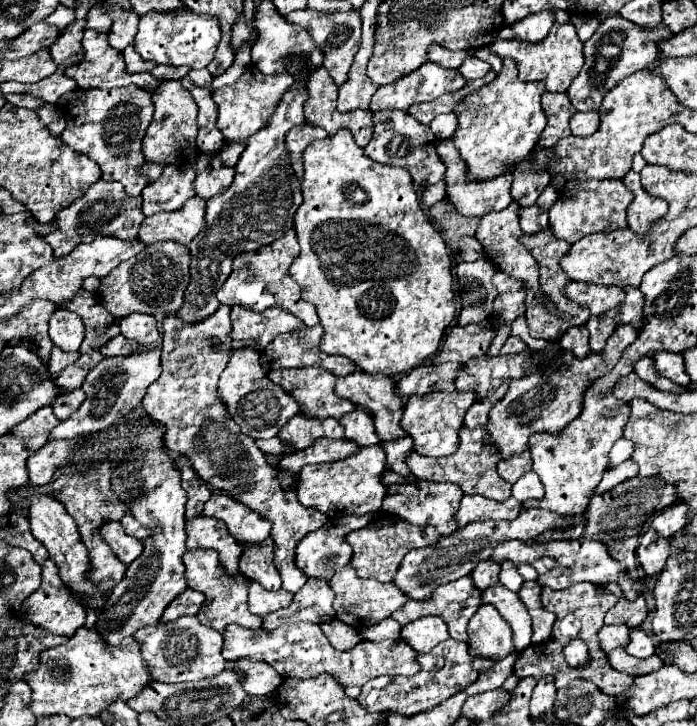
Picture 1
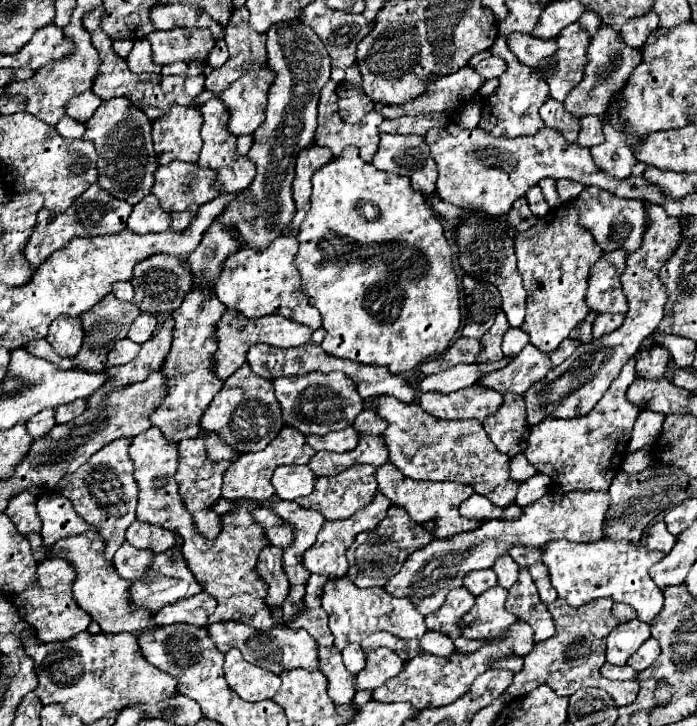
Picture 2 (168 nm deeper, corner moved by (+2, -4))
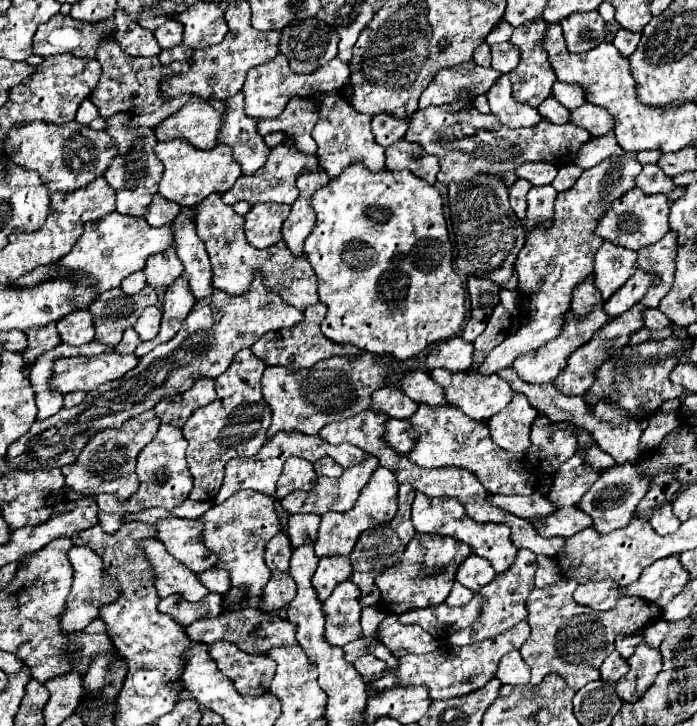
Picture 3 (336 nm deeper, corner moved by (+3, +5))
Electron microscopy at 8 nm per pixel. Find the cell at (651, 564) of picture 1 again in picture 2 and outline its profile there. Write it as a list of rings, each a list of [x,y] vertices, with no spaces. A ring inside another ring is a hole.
[[[657,521],[653,523],[649,529],[647,529],[647,535],[645,535],[645,545],[649,551],[661,551],[661,553],[669,553],[675,545],[675,537],[667,531],[665,523],[663,521]]]

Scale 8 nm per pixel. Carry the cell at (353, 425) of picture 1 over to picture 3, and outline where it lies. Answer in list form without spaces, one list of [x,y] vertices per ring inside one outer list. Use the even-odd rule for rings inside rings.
[[[386,386],[374,392],[372,408],[390,414],[390,418],[410,418],[414,410],[418,410],[418,404],[410,400],[400,388]]]

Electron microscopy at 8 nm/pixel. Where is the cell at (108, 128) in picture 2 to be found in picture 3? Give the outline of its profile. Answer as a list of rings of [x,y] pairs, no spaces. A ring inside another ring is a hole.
[[[116,114],[116,116],[108,118],[106,132],[118,142],[118,152],[120,154],[112,160],[104,178],[116,190],[116,210],[120,214],[144,218],[146,216],[146,206],[150,206],[154,194],[158,192],[158,182],[162,178],[164,166],[158,160],[158,156],[154,154],[154,146],[156,146],[158,140],[156,140],[152,128],[130,130],[126,126],[126,122],[130,122],[130,118],[132,118],[132,114]]]

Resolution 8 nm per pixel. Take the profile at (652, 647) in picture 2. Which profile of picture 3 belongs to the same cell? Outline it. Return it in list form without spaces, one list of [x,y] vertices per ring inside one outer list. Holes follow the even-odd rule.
[[[640,644],[638,650],[628,660],[628,664],[630,664],[628,674],[620,678],[614,684],[614,688],[624,702],[634,702],[648,690],[650,682],[654,682],[656,674],[662,670],[662,656],[660,650]]]

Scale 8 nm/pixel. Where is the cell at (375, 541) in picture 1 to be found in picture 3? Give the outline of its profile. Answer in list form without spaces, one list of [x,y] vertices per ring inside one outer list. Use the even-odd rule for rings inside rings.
[[[400,484],[400,494],[398,494],[400,508],[398,508],[398,514],[394,516],[394,520],[388,522],[388,524],[382,524],[382,526],[376,526],[376,528],[366,530],[360,536],[354,552],[350,554],[350,560],[352,560],[352,566],[354,566],[350,580],[360,588],[360,604],[362,606],[374,606],[380,600],[380,590],[374,586],[376,574],[384,572],[394,562],[398,562],[398,558],[402,556],[406,544],[416,534],[416,530],[412,526],[412,520],[410,520],[410,508],[412,508],[412,502],[414,502],[414,494],[416,492],[414,492],[414,488],[410,484]]]

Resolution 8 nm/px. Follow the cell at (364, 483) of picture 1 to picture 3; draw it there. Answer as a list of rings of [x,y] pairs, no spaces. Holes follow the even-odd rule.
[[[366,458],[364,462],[346,468],[340,478],[320,476],[314,490],[310,490],[310,492],[294,490],[292,494],[288,494],[288,496],[282,500],[282,508],[284,508],[288,514],[314,512],[314,514],[320,514],[320,516],[326,514],[326,512],[330,512],[330,510],[334,510],[334,512],[348,512],[348,510],[354,506],[354,502],[358,500],[360,490],[366,486],[366,482],[370,480],[370,476],[372,476],[372,472],[374,472],[376,468],[378,468],[378,458]]]

